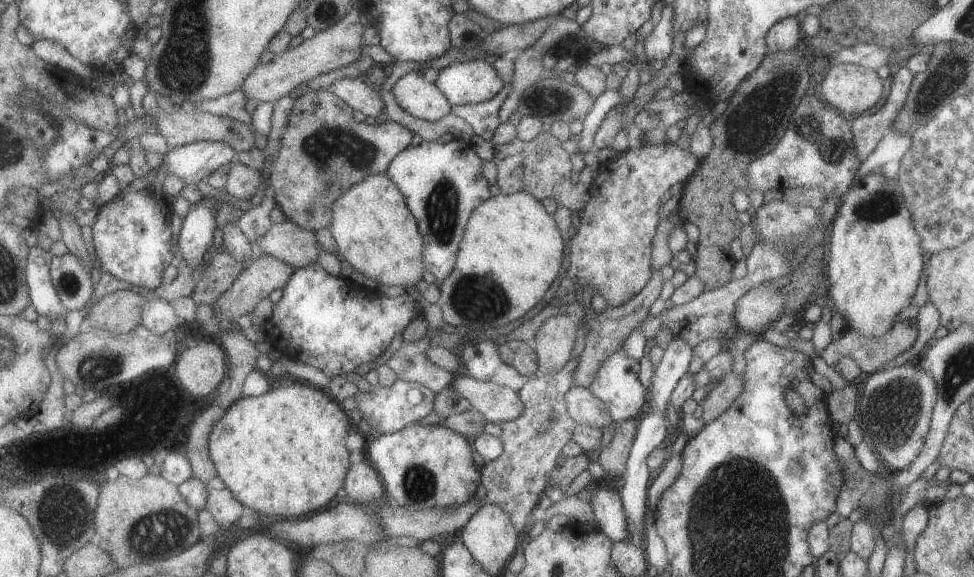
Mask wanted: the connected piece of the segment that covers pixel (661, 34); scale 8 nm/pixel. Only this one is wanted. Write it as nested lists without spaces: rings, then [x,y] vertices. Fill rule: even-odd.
[[[672,5],[663,6],[659,23],[652,28],[651,34],[644,38],[644,55],[648,63],[655,59],[665,59],[672,50]]]

